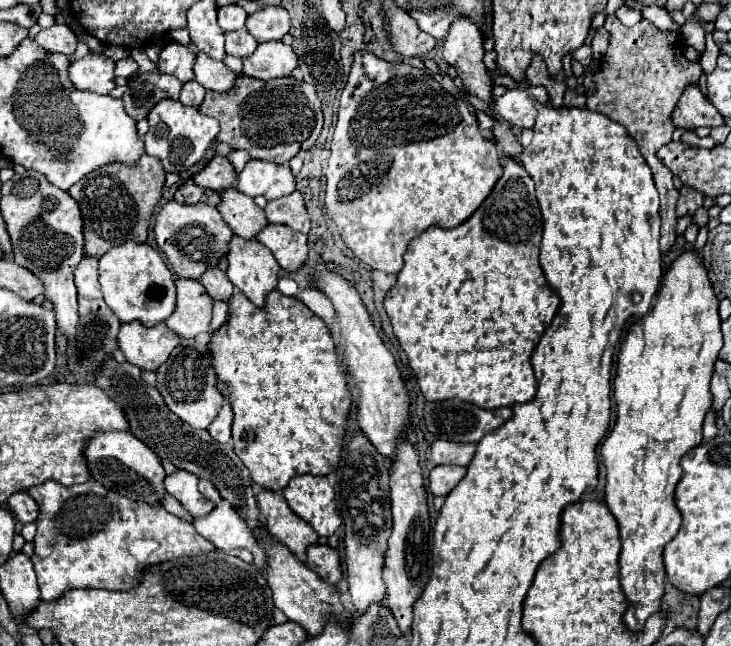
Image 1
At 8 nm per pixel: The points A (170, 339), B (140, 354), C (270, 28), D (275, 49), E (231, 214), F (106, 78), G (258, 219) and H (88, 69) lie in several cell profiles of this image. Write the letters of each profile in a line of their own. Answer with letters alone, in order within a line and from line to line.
A B
C
D
E G
F H

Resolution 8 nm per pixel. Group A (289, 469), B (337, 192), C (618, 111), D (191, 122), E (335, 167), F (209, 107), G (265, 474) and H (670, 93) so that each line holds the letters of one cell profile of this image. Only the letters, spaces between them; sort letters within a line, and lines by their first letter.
A G
B E
C H
D
F

